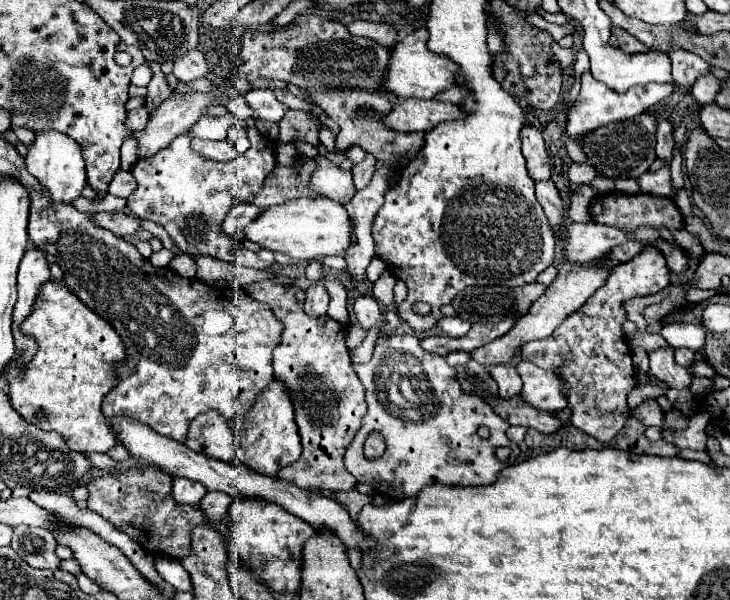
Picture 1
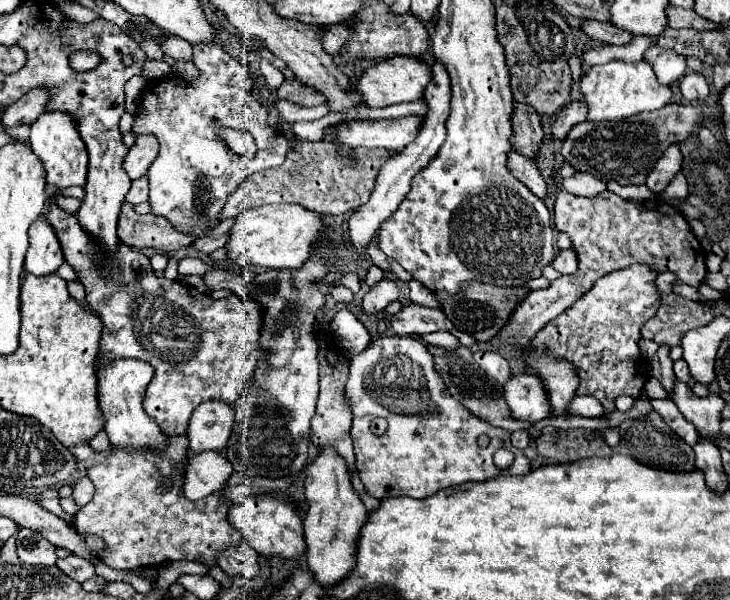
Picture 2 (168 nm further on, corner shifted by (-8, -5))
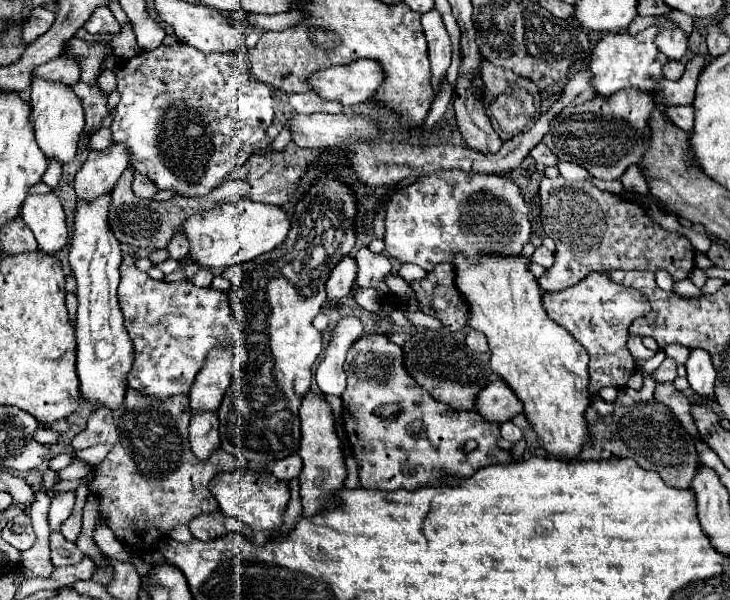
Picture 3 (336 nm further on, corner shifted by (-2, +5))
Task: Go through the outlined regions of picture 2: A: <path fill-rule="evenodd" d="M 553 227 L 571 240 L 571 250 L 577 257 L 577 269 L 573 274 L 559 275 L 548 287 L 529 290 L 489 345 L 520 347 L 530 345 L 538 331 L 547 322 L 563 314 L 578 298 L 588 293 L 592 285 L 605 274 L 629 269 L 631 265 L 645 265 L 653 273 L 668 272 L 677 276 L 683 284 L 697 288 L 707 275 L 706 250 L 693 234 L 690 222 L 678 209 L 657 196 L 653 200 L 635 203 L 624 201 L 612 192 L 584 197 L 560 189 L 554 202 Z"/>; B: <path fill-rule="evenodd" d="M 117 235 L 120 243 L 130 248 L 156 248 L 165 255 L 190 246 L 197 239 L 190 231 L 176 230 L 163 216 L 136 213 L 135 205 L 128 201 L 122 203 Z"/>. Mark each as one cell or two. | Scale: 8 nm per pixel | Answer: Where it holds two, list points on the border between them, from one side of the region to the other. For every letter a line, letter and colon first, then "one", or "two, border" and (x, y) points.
A: one
B: one

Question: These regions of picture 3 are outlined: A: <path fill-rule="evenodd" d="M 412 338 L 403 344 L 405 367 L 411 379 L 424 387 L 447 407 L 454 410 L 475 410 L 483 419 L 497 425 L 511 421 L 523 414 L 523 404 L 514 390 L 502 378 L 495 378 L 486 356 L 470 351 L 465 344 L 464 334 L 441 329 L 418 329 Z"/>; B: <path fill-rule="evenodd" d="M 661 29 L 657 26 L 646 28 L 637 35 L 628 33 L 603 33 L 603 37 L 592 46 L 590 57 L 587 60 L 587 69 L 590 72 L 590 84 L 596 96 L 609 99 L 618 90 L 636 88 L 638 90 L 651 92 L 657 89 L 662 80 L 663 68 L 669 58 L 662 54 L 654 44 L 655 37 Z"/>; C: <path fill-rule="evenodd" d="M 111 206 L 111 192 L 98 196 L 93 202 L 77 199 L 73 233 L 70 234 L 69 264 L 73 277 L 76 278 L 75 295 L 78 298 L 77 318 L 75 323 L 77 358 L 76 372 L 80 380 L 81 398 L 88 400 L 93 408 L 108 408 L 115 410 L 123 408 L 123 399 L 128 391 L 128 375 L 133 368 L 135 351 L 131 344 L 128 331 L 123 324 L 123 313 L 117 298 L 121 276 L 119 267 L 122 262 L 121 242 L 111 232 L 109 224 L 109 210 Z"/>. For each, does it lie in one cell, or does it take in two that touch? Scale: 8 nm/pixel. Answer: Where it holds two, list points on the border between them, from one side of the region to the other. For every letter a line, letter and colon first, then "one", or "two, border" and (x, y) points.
A: two, border (494, 379), (474, 398), (475, 409)
B: one
C: one

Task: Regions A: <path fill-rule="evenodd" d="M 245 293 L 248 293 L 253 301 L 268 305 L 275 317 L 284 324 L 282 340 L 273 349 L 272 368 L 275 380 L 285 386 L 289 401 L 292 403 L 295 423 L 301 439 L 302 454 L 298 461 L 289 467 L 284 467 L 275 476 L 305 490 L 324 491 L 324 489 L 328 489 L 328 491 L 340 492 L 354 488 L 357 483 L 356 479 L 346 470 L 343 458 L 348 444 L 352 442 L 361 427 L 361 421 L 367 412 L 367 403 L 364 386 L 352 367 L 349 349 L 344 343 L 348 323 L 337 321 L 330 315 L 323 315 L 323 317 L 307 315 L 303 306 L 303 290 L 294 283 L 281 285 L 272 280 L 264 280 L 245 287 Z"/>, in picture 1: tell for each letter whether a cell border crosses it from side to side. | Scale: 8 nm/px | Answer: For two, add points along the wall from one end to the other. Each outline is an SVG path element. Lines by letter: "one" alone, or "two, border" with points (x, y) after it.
A: one

